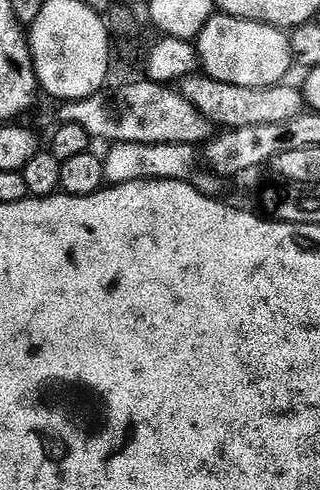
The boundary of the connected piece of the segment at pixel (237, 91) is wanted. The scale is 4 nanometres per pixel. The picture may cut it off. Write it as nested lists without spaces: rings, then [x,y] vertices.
[[[196,73],[183,80],[181,93],[213,125],[221,129],[238,129],[253,125],[277,125],[281,121],[293,121],[293,117],[300,115],[300,108],[295,107],[295,98],[298,100],[301,95],[300,88],[287,86],[286,82],[273,87],[229,85],[225,81],[211,79],[205,73]]]

